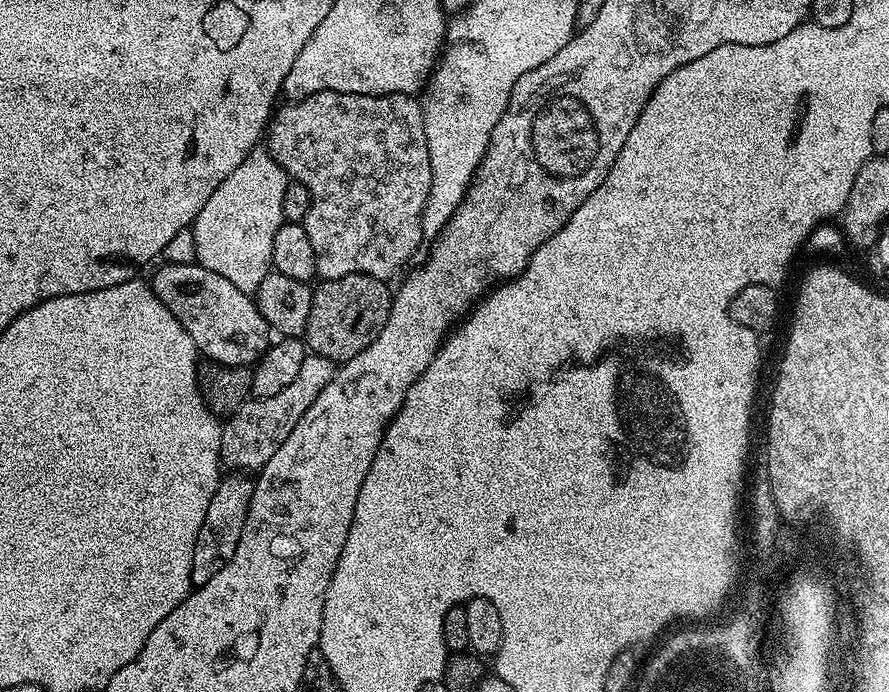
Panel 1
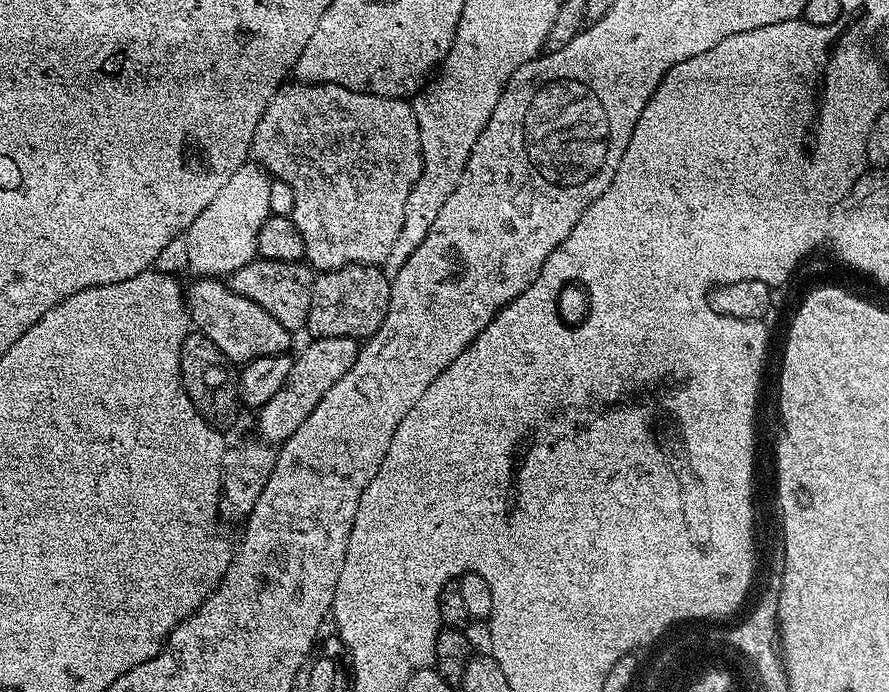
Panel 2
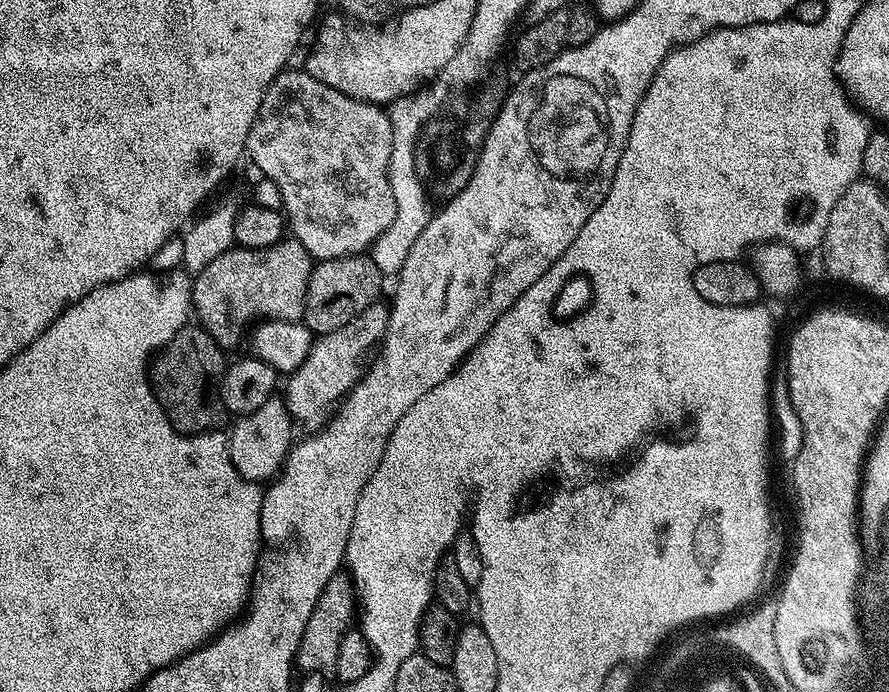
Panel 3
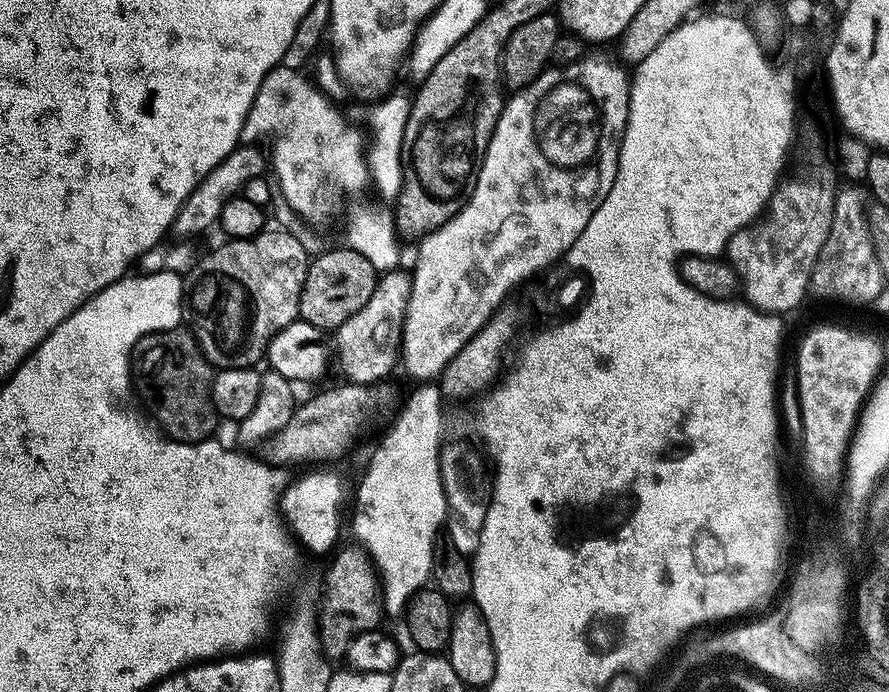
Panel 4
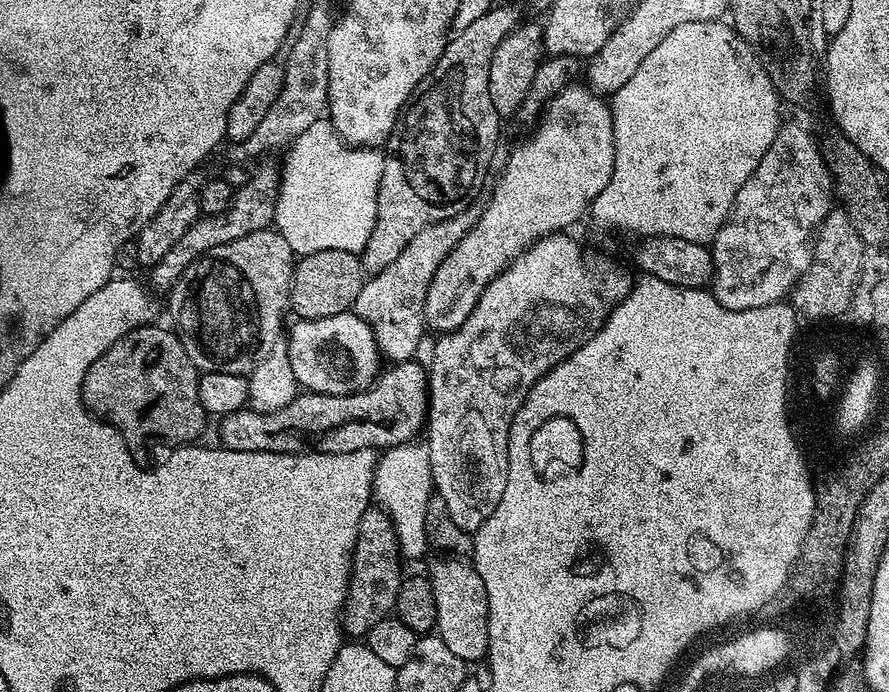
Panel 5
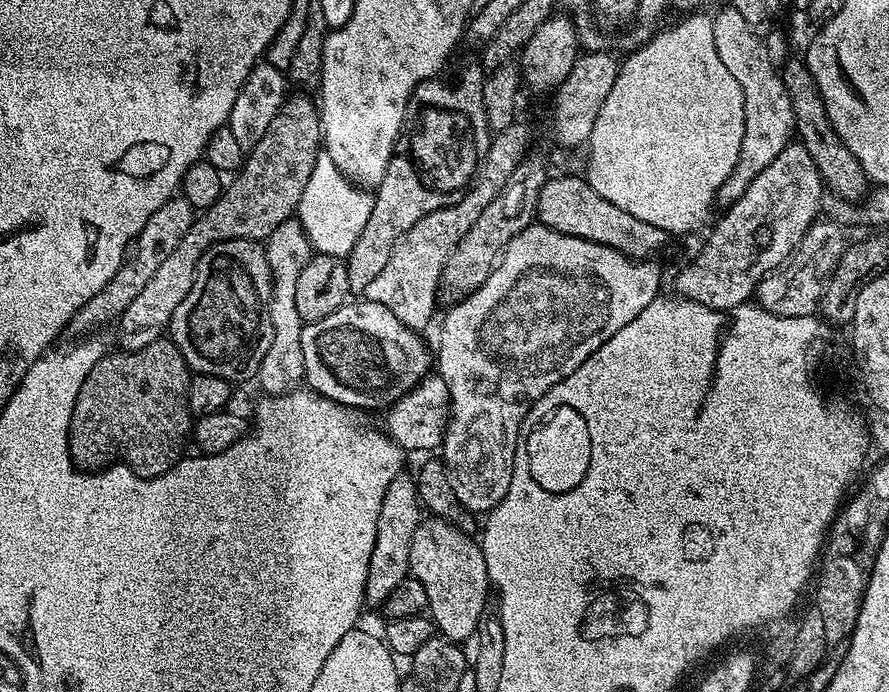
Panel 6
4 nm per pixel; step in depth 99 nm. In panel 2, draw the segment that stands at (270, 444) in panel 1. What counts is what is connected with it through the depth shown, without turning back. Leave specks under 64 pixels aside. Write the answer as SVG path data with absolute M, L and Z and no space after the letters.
M353 337L313 339L308 343L312 344L306 345L300 357L297 355L293 359L290 378L284 388L258 409L257 416L260 417L256 420L256 428L260 431L259 439L273 446L279 446L292 437L294 430L310 418L310 410L322 402L326 390L330 390L330 386L334 386L334 382L338 382L338 378L342 378L342 374L346 374L346 370L350 370L356 361L358 344Z

